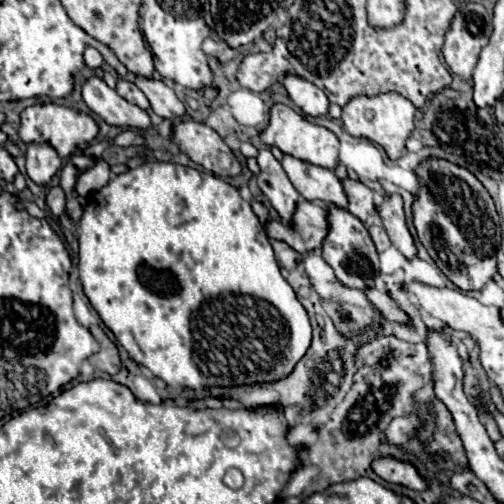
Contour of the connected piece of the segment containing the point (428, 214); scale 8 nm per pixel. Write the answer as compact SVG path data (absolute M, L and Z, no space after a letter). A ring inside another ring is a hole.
M436 158L426 160L424 164L418 166L416 176L422 186L420 196L416 196L414 200L414 226L418 230L420 242L424 244L436 266L448 276L452 284L456 284L460 290L482 290L498 274L496 236L500 236L500 218L496 214L490 194L472 172L454 166L446 160L436 160Z

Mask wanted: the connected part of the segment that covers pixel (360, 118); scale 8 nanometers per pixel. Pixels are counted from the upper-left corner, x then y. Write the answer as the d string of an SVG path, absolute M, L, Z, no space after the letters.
M396 92L378 94L374 98L356 96L342 108L342 122L350 136L368 138L374 144L380 144L390 160L398 160L406 150L406 140L414 132L416 124L416 108L410 100Z

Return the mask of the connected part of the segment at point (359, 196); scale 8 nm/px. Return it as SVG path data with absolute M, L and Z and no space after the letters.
M344 180L344 190L348 194L350 200L350 212L360 218L362 222L366 222L368 216L376 216L376 204L374 204L374 192L370 188L366 188L362 182L358 180Z

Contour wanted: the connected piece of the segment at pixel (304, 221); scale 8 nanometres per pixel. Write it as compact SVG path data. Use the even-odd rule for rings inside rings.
M300 200L292 218L294 226L272 220L268 224L268 236L286 242L296 252L306 252L322 248L324 238L328 236L328 208Z

